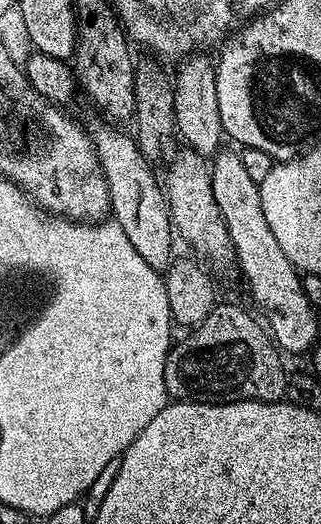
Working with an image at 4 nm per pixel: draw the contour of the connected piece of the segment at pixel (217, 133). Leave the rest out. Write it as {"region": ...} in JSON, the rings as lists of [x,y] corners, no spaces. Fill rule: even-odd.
{"region":[[[194,53],[188,56],[180,64],[182,66],[177,71],[177,79],[173,86],[174,95],[174,121],[176,123],[176,134],[179,136],[186,148],[190,151],[197,152],[198,155],[206,157],[212,157],[222,148],[223,136],[225,130],[223,129],[223,121],[219,117],[219,97],[215,93],[215,81],[217,80],[217,68],[212,58],[208,59],[208,54],[205,53]]]}

